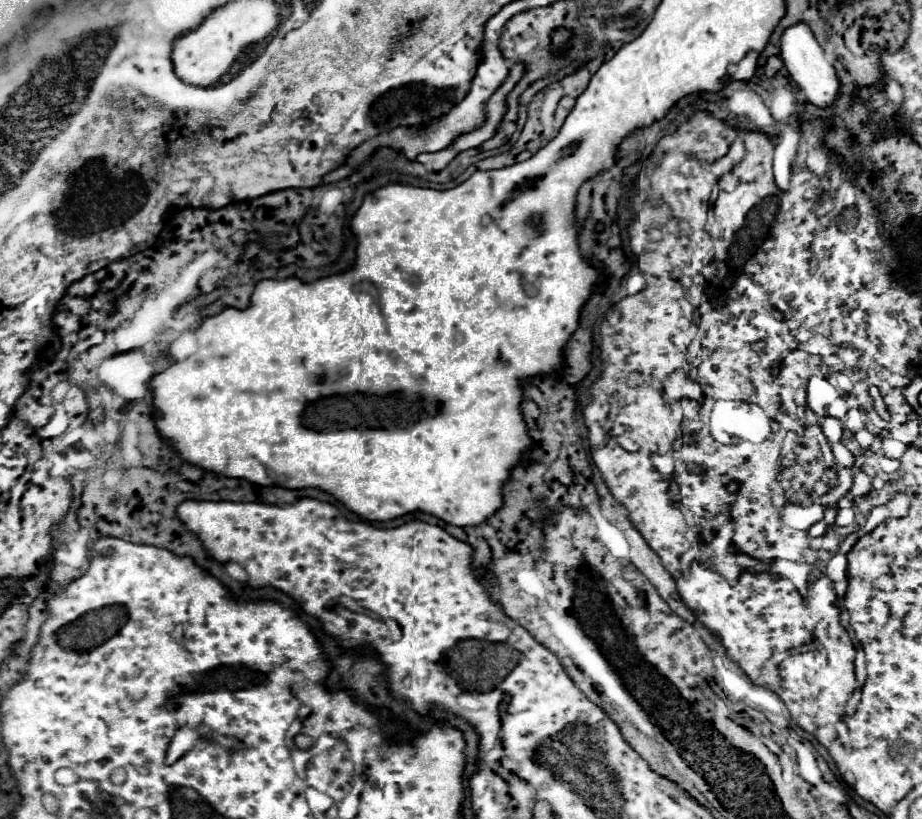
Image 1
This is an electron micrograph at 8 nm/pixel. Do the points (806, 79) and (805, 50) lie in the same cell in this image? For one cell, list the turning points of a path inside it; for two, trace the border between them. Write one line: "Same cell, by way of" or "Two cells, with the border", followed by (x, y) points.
Same cell, by way of (809, 64)

